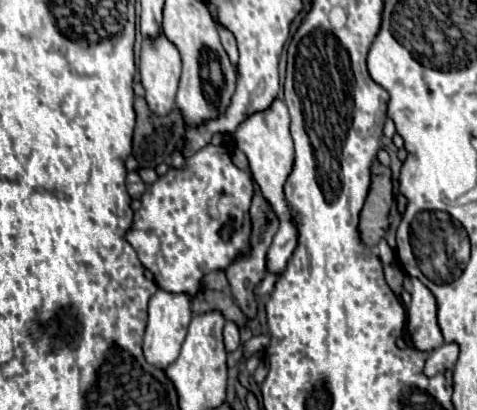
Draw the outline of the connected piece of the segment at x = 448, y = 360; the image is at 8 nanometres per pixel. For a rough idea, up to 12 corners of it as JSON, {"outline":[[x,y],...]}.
{"outline":[[456,344],[430,352],[424,374],[448,372],[458,358]]}

